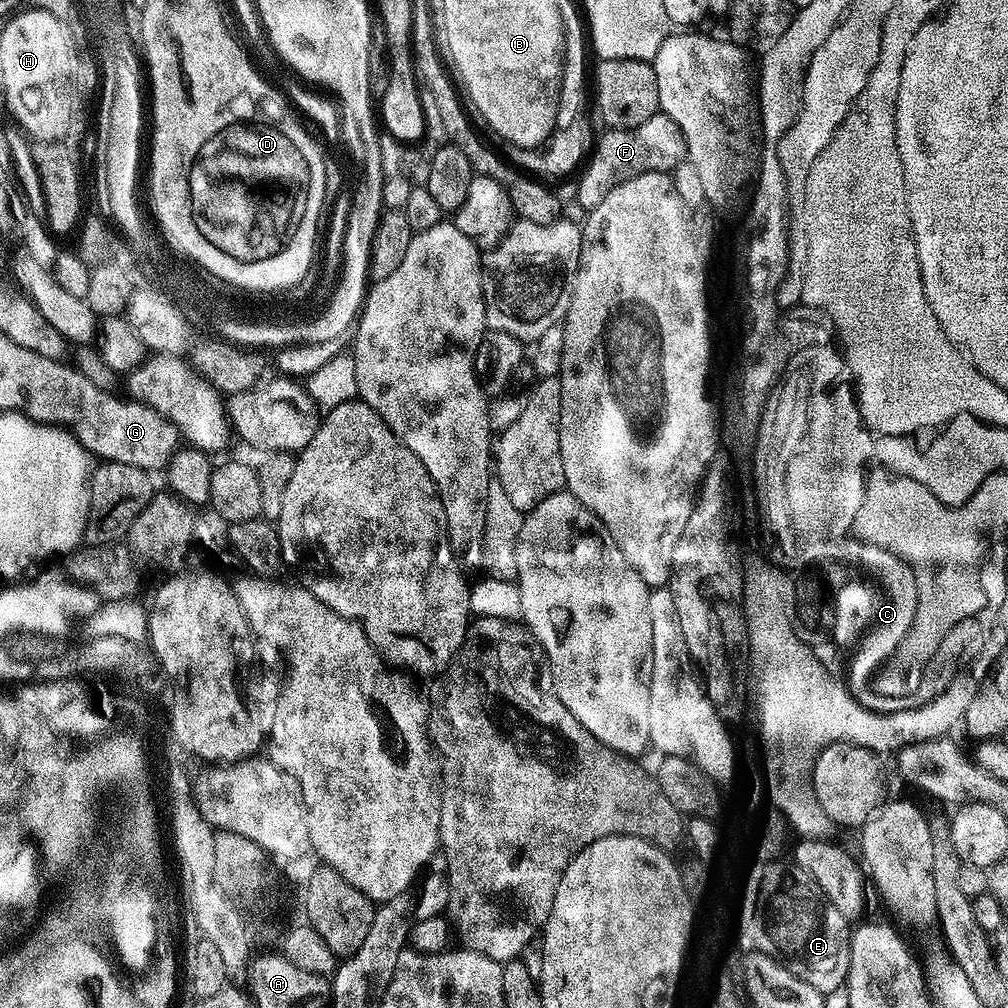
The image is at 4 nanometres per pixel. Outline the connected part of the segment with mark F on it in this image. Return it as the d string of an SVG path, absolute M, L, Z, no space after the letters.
M661 111L655 112L642 126L608 128L597 140L595 137L594 147L579 173L581 176L580 185L576 188L576 200L581 204L581 209L593 208L602 202L602 198L606 198L606 194L610 194L610 190L614 190L614 186L622 186L622 182L630 182L630 178L638 178L638 174L647 172L671 174L687 158L686 138L682 138L678 122Z

